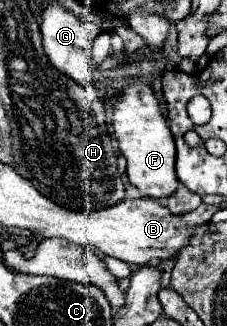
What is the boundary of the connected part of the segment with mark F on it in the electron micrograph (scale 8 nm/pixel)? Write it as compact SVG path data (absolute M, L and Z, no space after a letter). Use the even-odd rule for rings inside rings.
M130 81L124 87L122 95L112 101L114 111L110 115L114 135L118 139L118 147L122 155L128 159L128 181L134 185L142 199L164 199L176 193L180 181L176 177L176 145L170 133L166 117L160 113L158 99L154 91L146 87L142 81Z

